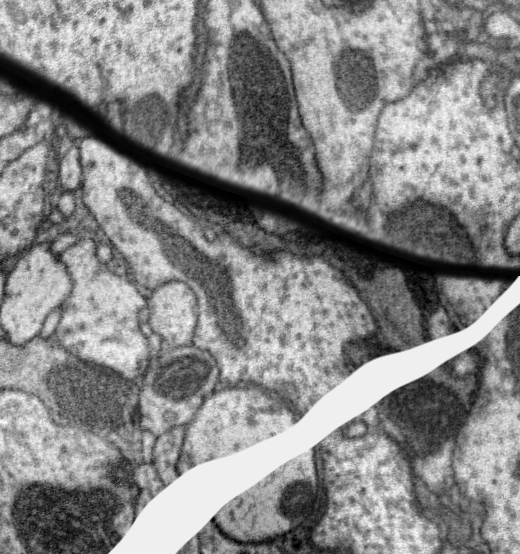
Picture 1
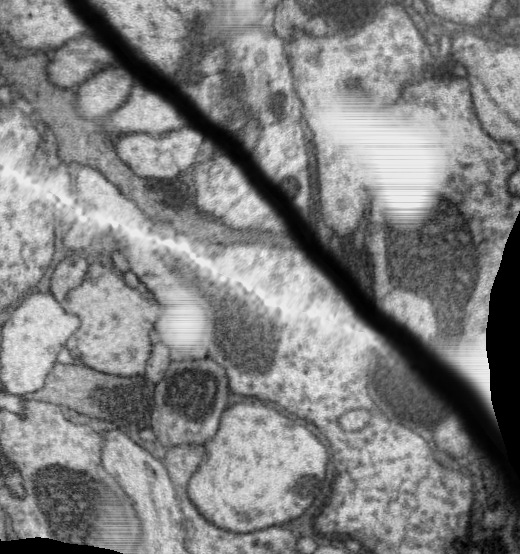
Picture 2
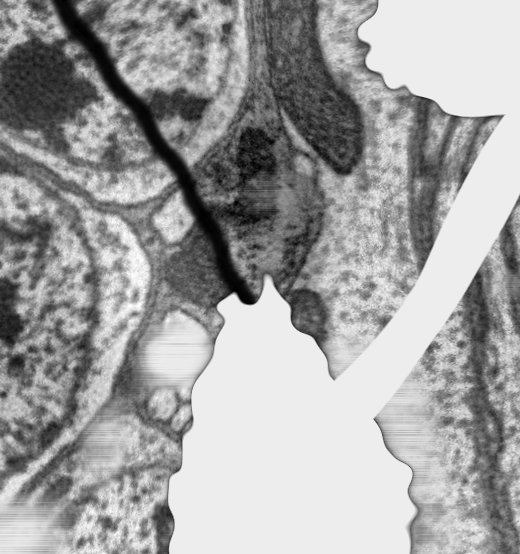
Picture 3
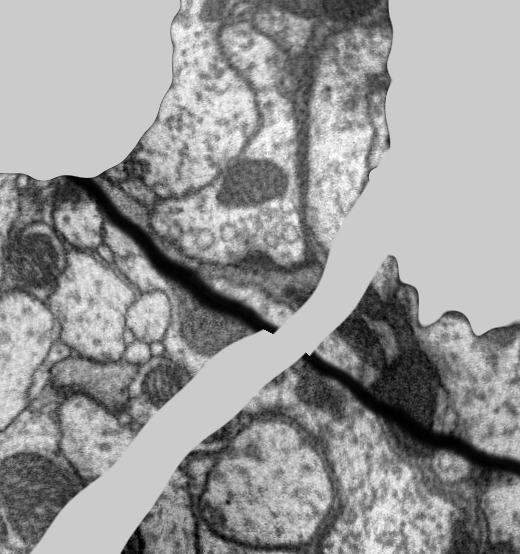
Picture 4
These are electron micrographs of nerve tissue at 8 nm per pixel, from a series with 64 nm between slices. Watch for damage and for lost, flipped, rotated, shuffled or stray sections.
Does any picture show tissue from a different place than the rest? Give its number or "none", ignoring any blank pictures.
3

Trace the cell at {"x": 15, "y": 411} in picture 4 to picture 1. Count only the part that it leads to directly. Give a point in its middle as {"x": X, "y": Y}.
{"x": 39, "y": 284}

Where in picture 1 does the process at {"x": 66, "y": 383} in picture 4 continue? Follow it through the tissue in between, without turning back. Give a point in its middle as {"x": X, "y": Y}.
{"x": 90, "y": 397}

